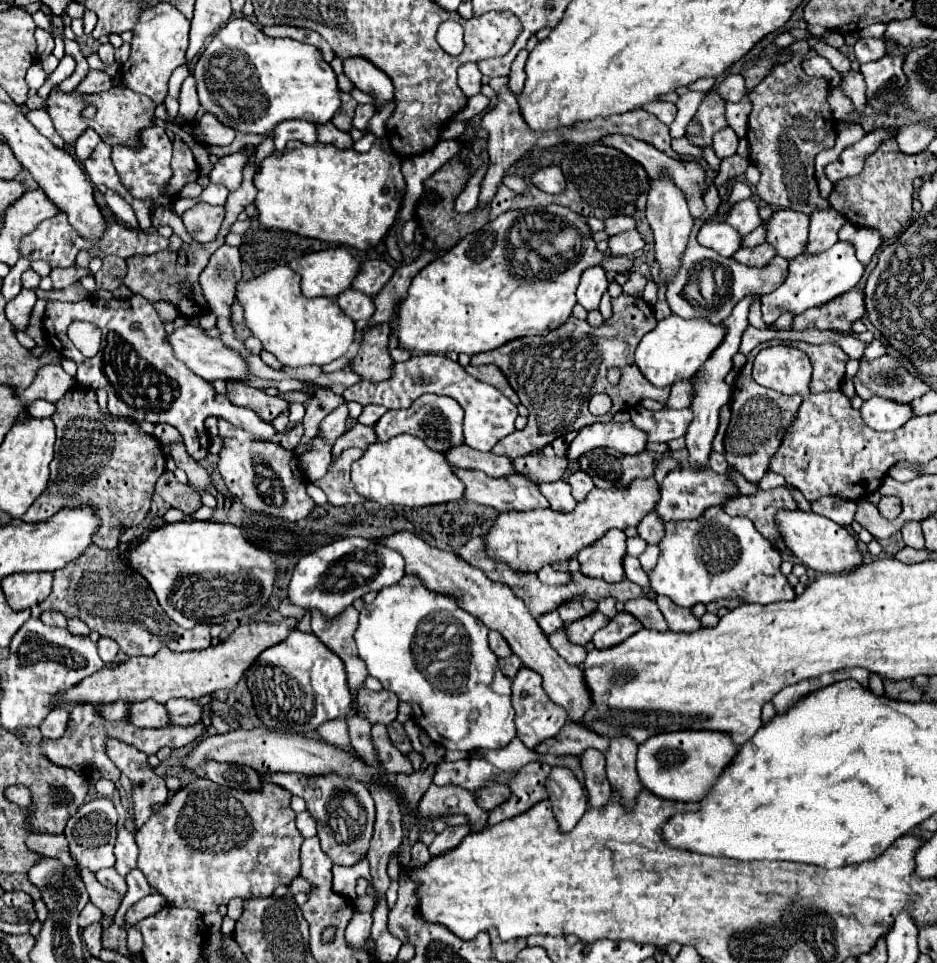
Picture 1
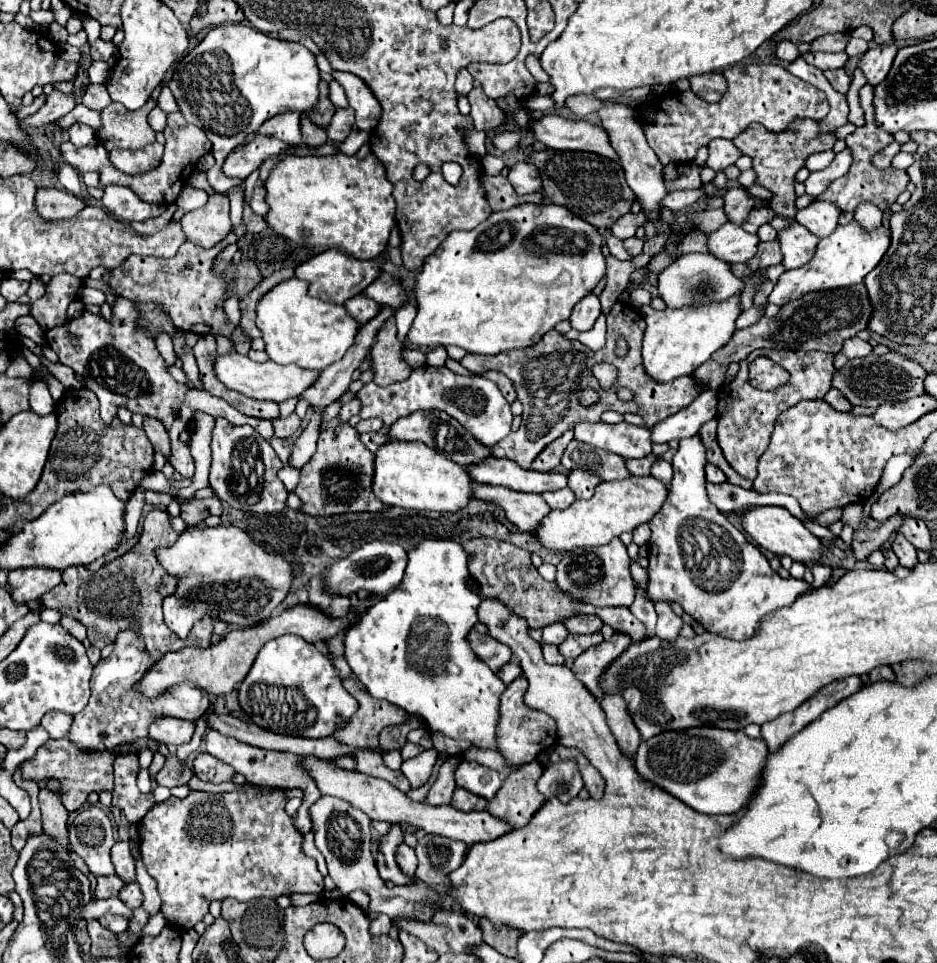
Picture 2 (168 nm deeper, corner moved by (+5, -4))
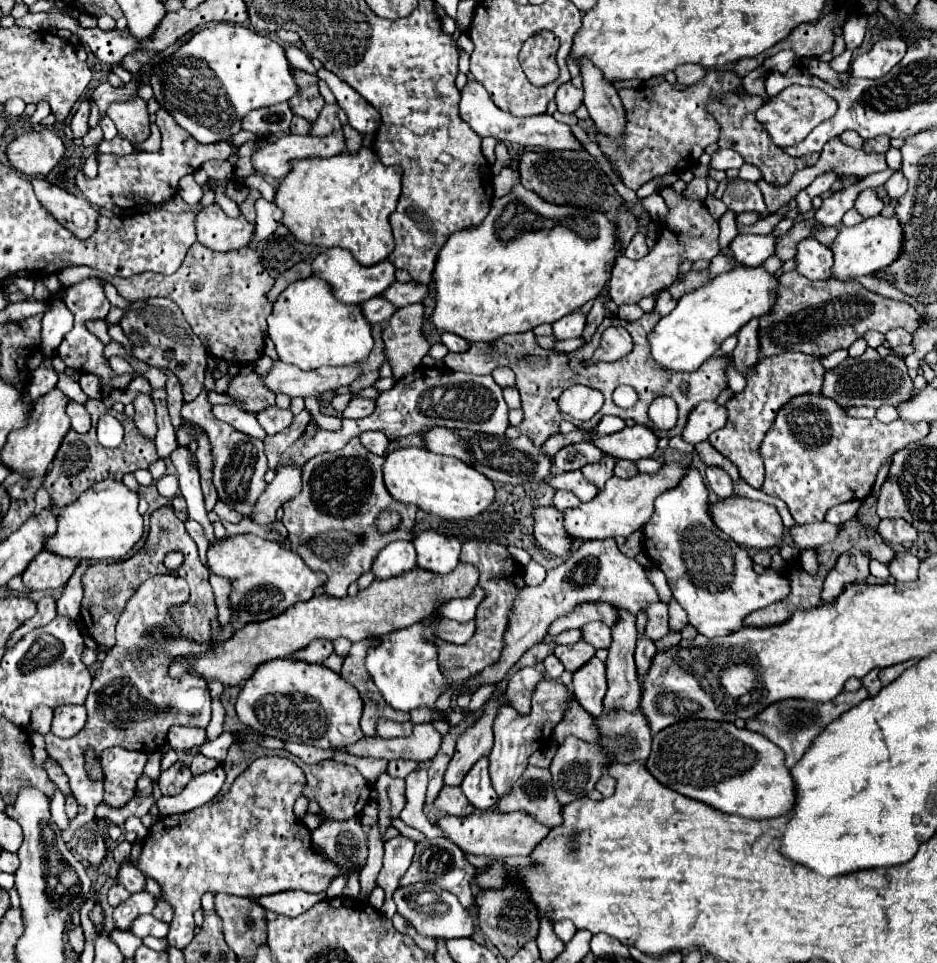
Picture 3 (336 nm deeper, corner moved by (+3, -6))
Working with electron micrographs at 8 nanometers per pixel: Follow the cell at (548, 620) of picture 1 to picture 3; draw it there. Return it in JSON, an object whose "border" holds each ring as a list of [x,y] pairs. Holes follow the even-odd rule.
{"border":[[[569,629],[569,631],[559,633],[559,635],[555,637],[555,641],[557,641],[559,645],[573,645],[573,643],[577,643],[579,639],[581,639],[581,631],[579,631],[579,629]]]}

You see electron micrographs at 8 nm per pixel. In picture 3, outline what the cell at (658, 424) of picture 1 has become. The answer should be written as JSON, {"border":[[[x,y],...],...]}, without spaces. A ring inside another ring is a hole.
{"border":[[[701,401],[701,405],[693,407],[685,429],[681,431],[683,441],[695,445],[699,441],[705,441],[713,431],[721,429],[727,421],[727,409],[715,401]]]}

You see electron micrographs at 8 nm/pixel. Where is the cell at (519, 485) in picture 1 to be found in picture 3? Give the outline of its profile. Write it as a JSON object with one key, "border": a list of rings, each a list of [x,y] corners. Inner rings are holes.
{"border":[[[555,507],[533,509],[533,535],[543,549],[555,555],[565,555],[571,549],[571,537],[563,529],[563,513]]]}

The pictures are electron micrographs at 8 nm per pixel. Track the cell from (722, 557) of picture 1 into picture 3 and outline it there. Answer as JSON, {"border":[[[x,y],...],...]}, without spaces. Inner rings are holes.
{"border":[[[689,465],[685,471],[685,477],[679,481],[677,487],[671,491],[665,491],[655,501],[655,513],[649,519],[649,523],[643,527],[645,533],[645,553],[649,555],[651,563],[657,565],[673,591],[673,597],[679,601],[679,605],[687,611],[689,623],[705,637],[723,637],[731,635],[737,629],[745,627],[743,621],[749,613],[763,609],[771,603],[777,603],[785,599],[791,591],[789,579],[785,575],[757,575],[753,569],[753,559],[749,553],[737,545],[731,537],[725,537],[721,529],[717,529],[711,513],[709,513],[709,489],[701,477],[701,473]]]}

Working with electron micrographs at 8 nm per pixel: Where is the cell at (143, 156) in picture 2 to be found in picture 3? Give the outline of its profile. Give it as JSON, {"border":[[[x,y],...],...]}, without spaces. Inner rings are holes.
{"border":[[[115,137],[115,139],[111,139],[111,141],[103,141],[97,149],[101,149],[103,153],[113,153],[113,155],[121,155],[121,157],[137,153],[135,147],[133,147],[129,141],[121,139],[121,137]]]}

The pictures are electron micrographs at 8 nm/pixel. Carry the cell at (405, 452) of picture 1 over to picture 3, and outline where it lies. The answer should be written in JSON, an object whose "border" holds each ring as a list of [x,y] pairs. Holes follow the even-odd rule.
{"border":[[[421,447],[391,451],[385,457],[383,479],[387,491],[397,501],[413,503],[425,513],[433,513],[443,519],[455,519],[455,521],[469,519],[485,511],[495,497],[493,483],[487,477],[483,477],[479,471],[475,471],[473,467],[465,465],[455,457],[437,455]]]}

